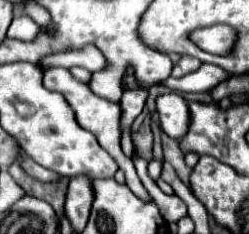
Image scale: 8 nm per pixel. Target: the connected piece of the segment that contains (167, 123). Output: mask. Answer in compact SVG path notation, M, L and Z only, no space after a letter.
M159 95L155 103L161 119L161 129L169 137L181 139L189 127L189 109L185 99L181 95Z

